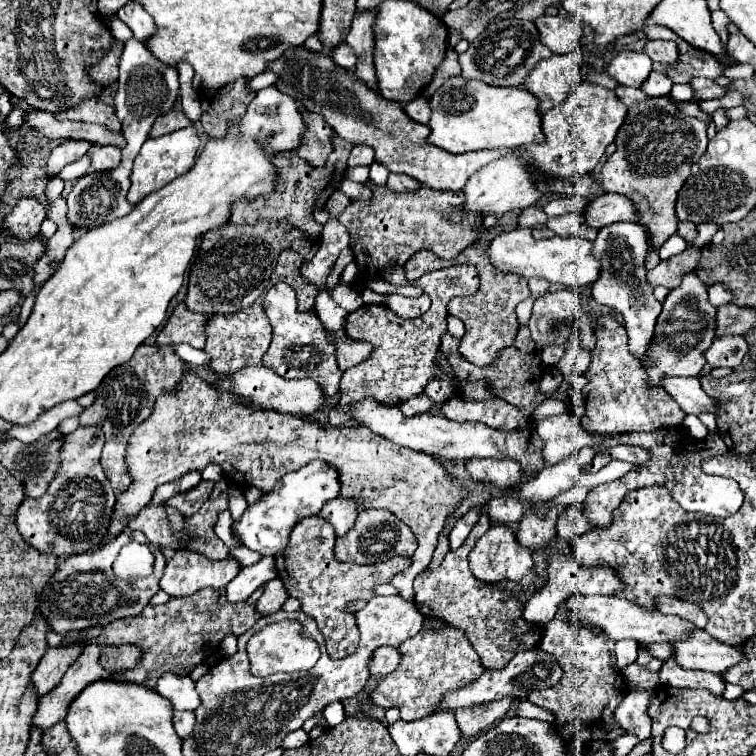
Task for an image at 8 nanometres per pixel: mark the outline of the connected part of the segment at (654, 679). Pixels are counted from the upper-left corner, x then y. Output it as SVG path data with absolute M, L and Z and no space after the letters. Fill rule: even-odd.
M636 663L628 665L624 669L622 677L628 683L628 689L644 689L644 691L648 691L648 689L658 687L658 673L652 673L652 671L648 671L648 669L644 669L644 667L636 665Z

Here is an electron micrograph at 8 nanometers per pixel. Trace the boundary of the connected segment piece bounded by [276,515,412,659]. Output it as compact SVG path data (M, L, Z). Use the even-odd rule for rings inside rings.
M318 515L308 517L292 529L288 547L276 557L276 569L278 569L278 577L284 581L284 587L288 589L288 595L292 589L292 597L300 601L302 611L316 619L318 629L326 639L326 649L330 659L342 659L356 651L358 637L360 637L356 629L356 617L354 613L346 611L346 605L358 599L370 601L374 597L376 585L390 583L394 575L398 575L412 563L412 559L392 557L378 565L340 563L334 559L334 553L332 553L334 541L336 541L336 535L330 523L326 523Z

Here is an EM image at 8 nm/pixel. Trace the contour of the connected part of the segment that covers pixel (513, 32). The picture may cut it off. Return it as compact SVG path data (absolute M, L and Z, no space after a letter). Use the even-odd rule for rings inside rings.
M504 19L490 23L474 41L470 41L470 47L466 53L460 55L462 65L462 77L466 79L480 79L488 85L506 85L506 87L518 87L522 85L522 79L528 75L528 71L540 61L550 55L550 49L540 43L540 33L534 25L534 21L526 19Z

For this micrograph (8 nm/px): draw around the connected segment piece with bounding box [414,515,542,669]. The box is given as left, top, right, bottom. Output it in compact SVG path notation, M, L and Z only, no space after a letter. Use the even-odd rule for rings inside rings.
M481 515L460 549L446 553L442 565L434 573L420 573L414 579L414 605L424 617L438 617L462 629L480 655L482 665L486 669L500 669L508 665L518 651L534 649L542 637L542 629L522 619L522 603L512 597L510 591L478 581L468 569L468 553L472 545L491 525L490 519Z

